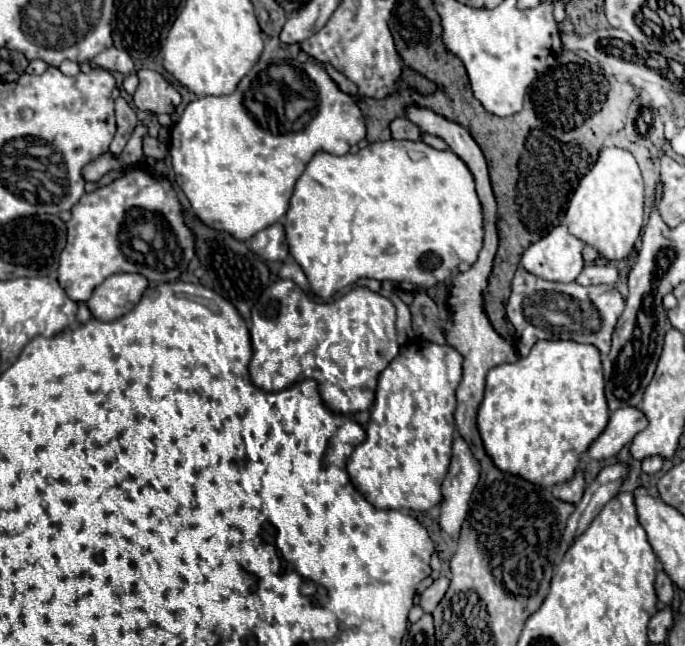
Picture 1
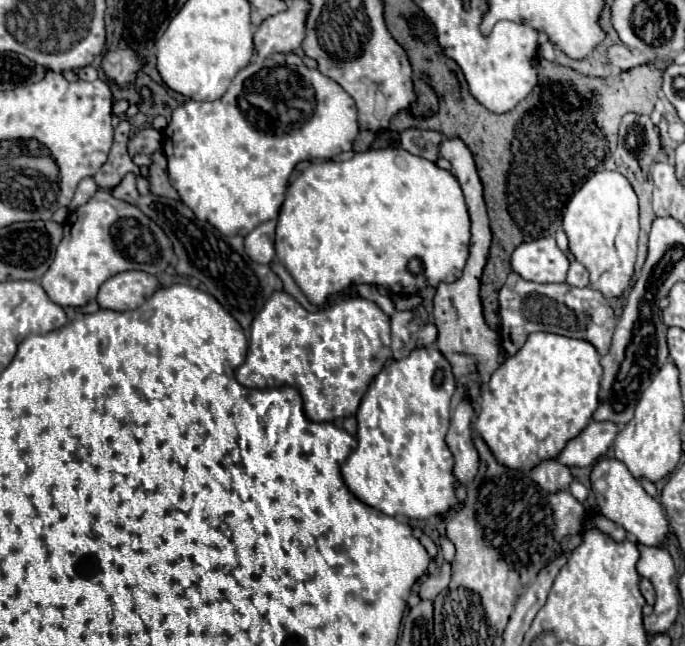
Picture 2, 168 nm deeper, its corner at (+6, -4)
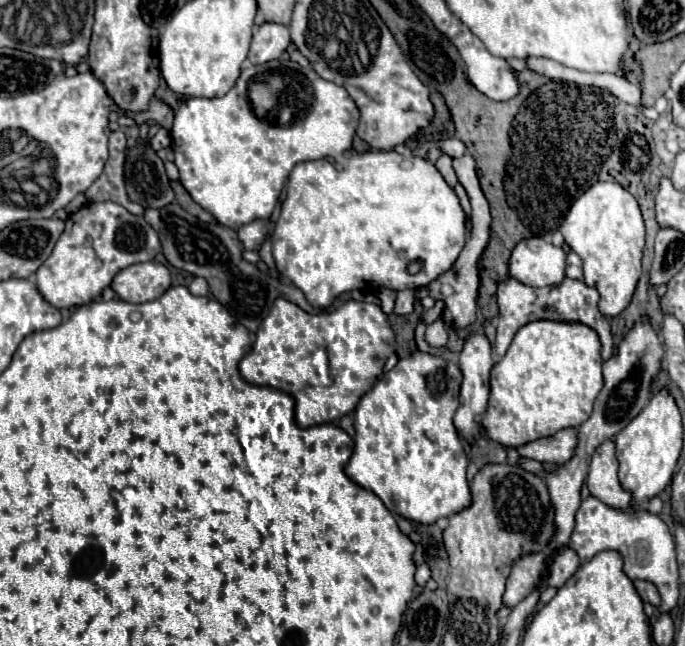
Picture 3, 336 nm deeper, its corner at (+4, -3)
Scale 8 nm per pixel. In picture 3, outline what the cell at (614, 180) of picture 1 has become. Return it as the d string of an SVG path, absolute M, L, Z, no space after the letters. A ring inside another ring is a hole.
M597 182L573 202L559 230L571 250L583 260L585 284L597 288L601 294L601 314L617 316L629 304L642 274L646 229L633 194L629 194L619 182Z

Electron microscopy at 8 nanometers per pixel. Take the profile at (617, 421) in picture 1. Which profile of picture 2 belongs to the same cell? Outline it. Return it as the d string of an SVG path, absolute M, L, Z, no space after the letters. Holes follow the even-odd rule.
M591 421L577 437L567 441L557 461L567 467L589 467L601 459L613 445L619 427L613 423Z

